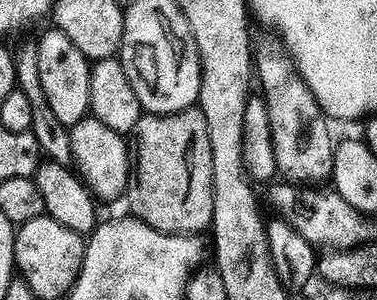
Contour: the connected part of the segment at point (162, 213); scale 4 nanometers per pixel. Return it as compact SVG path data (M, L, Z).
M197 105L175 114L143 113L138 119L132 131L132 142L134 138L138 147L132 150L132 169L124 195L125 201L130 201L129 213L133 217L166 234L189 234L207 229L208 216L191 216L188 199L184 197L184 192L192 192L192 151L188 144L192 144L192 134L200 130L206 130L206 121Z

